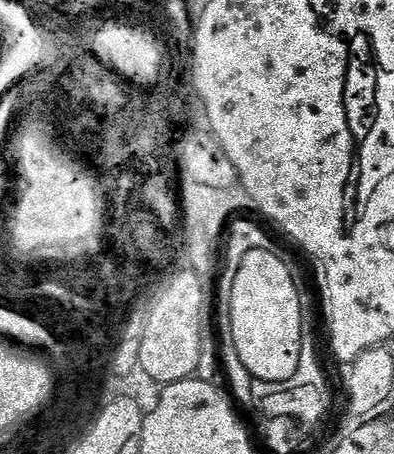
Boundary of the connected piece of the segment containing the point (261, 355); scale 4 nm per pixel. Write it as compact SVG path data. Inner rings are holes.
M268 249L249 250L241 259L232 293L233 340L237 353L256 381L285 383L297 371L301 359L303 301L291 269Z

